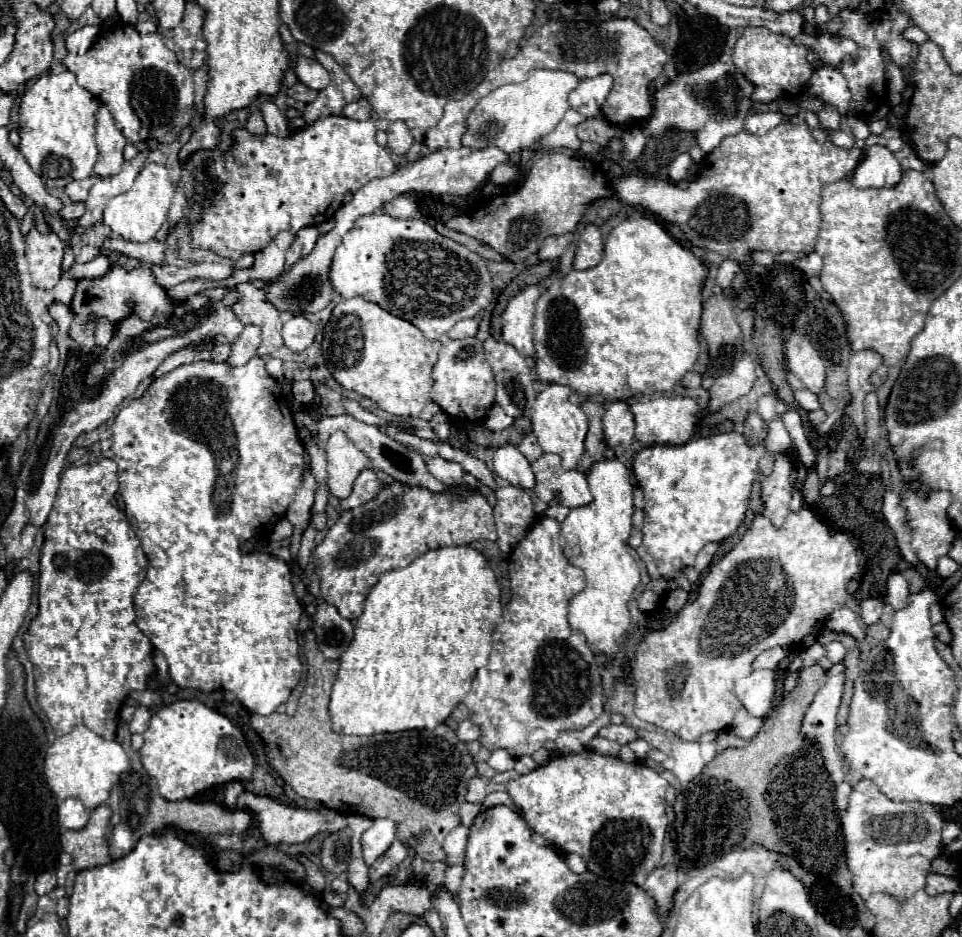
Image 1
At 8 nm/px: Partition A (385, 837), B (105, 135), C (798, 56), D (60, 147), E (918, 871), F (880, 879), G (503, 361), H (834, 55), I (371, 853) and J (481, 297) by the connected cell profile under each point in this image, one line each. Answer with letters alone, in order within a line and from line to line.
A I
B
C
D
E F
G
H
J

